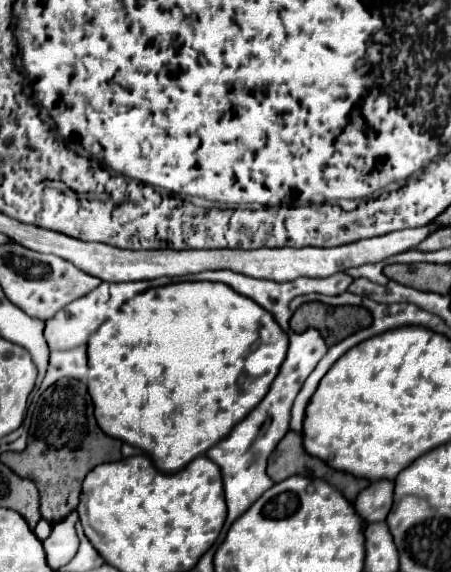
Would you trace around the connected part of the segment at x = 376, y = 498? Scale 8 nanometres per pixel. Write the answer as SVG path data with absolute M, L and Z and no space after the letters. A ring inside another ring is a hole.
M373 481L363 489L355 499L355 511L365 523L385 521L393 505L393 483L391 481Z

